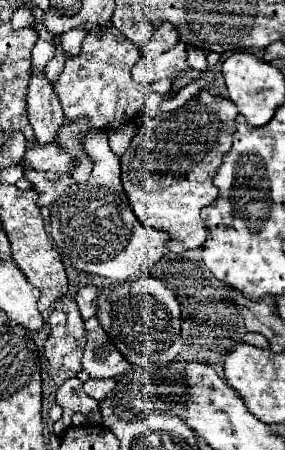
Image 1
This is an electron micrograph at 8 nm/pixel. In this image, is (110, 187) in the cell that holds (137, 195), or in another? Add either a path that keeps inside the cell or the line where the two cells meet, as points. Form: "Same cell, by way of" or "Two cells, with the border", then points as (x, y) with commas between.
Two cells, with the border (120, 158), (122, 187), (126, 192), (126, 197), (134, 215), (146, 227), (159, 229), (166, 233)

